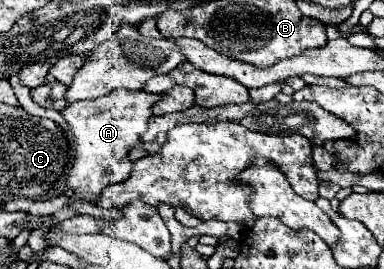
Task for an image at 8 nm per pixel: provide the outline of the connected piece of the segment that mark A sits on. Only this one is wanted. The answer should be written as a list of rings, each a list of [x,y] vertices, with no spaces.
[[[114,89],[112,93],[94,99],[78,101],[62,109],[62,117],[72,127],[76,141],[76,153],[66,167],[68,187],[82,195],[82,199],[96,203],[102,189],[110,183],[120,183],[129,177],[131,162],[126,159],[132,145],[140,141],[140,135],[148,127],[152,107],[162,95],[152,95],[132,89]]]

